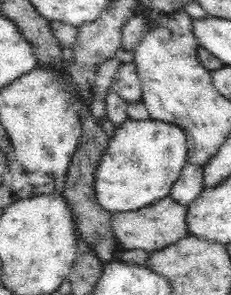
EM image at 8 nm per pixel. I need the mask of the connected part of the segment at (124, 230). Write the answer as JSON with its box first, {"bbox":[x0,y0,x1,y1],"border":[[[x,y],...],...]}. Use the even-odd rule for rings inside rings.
{"bbox":[110,196,189,253],"border":[[[168,196],[140,210],[110,215],[111,229],[121,250],[143,250],[149,253],[178,242],[189,234],[186,213],[186,206]]]}

